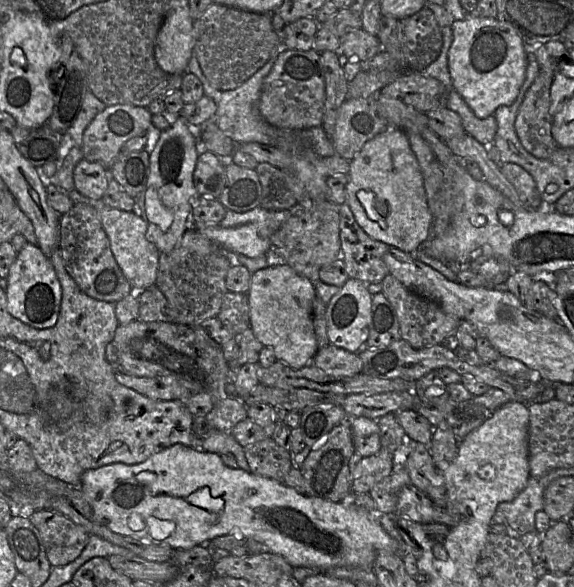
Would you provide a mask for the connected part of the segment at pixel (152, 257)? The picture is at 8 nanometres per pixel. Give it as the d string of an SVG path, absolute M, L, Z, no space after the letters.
M90 199L88 204L97 210L103 229L110 241L114 258L133 290L142 291L154 285L157 278L160 252L146 238L147 224L141 216L133 212L112 208L104 204L101 199Z

